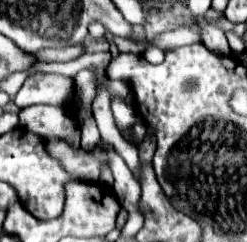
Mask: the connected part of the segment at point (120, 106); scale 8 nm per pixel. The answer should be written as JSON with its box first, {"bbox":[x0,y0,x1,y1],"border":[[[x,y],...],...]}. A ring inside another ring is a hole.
{"bbox":[112,97,142,131],"border":[[[112,97],[112,113],[114,113],[116,125],[122,131],[128,131],[128,127],[132,127],[134,123],[138,123],[142,119],[138,115],[138,111],[134,109],[134,105],[130,105],[130,103],[126,103],[124,99],[118,99],[118,97]]]}

